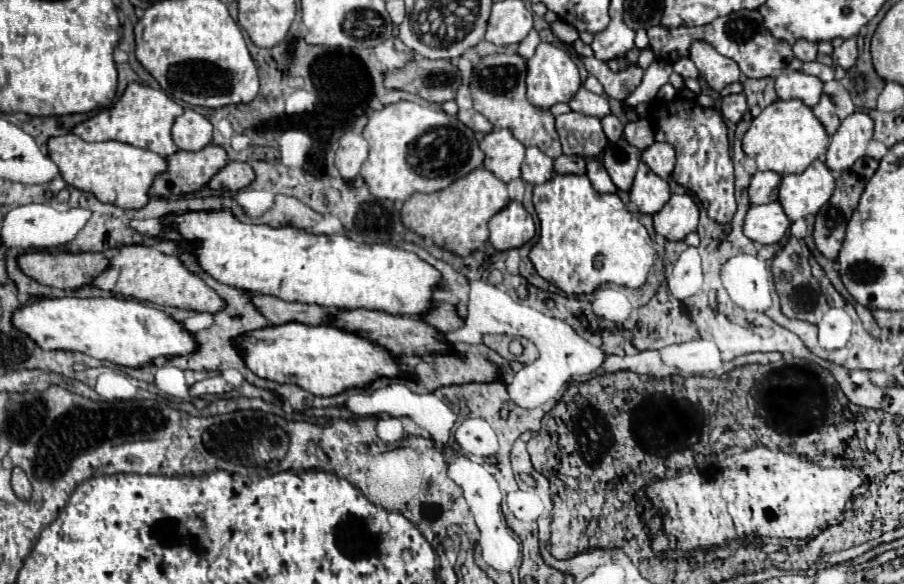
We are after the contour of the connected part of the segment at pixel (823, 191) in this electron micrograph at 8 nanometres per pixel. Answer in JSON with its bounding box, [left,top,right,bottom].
[778,159,834,221]

